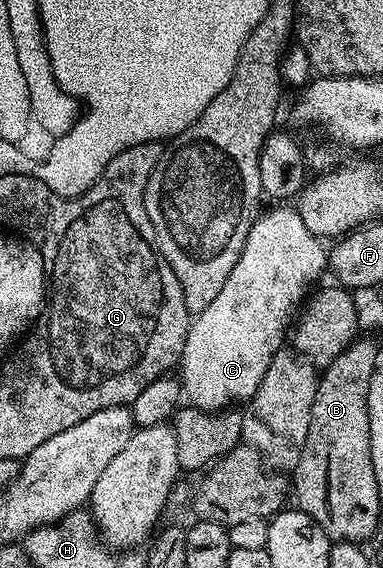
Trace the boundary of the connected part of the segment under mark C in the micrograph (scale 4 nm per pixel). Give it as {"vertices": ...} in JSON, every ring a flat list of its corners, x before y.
{"vertices":[[292,206,272,207,276,208,269,212,261,211,257,215,246,238,246,246,238,258,238,266,230,270,230,278,226,278,226,286,222,286,218,298,214,298,206,310,195,313,188,325,188,337,184,354,180,357,178,376,187,399,189,396,192,399,189,401,195,407,206,412,219,412,229,406,239,405,239,400,247,402,252,399,270,362,285,347,284,335,287,332,289,335,294,317,309,295,308,287,329,267,328,252,320,245,323,244,321,237,315,236,306,222,302,222,299,211]]}

